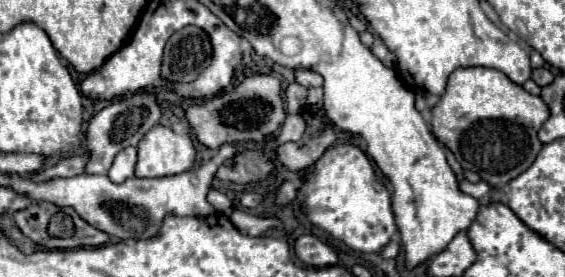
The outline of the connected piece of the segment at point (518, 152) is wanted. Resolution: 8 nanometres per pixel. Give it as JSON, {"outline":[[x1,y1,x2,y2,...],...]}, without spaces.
{"outline":[[456,68,446,84,444,94,440,100,430,108,432,114,432,134,438,142,442,142,462,164,464,170,472,170,482,176,484,182,490,186,506,184,520,176,530,164,536,160,542,144,538,146,538,128,548,118,548,106,542,102,540,96,532,96,522,86,508,80,498,70,492,68]]}

